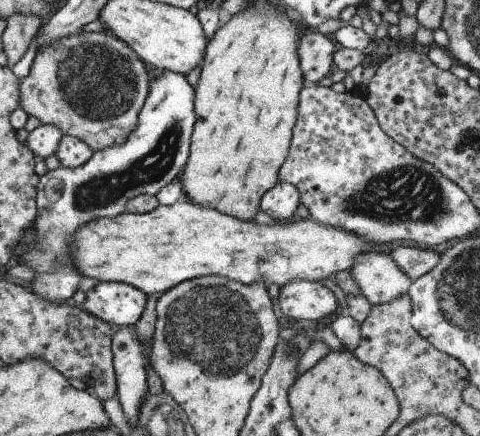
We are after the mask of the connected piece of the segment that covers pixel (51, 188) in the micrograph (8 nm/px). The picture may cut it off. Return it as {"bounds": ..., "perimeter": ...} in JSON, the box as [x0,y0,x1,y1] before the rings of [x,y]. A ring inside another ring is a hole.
{"bounds":[16,71,197,302],"perimeter":[[[163,71],[150,83],[150,92],[145,103],[139,111],[137,127],[133,133],[129,133],[127,141],[123,145],[113,145],[107,149],[93,152],[91,159],[75,169],[59,166],[49,170],[41,176],[36,187],[37,217],[34,221],[35,245],[27,247],[16,263],[27,265],[33,269],[35,279],[30,281],[31,291],[37,293],[45,301],[67,302],[73,293],[78,290],[82,275],[77,271],[73,257],[69,253],[71,243],[75,241],[75,233],[85,223],[91,223],[93,219],[103,217],[117,217],[126,211],[126,203],[129,199],[138,195],[153,195],[169,185],[184,169],[190,155],[190,139],[197,119],[195,115],[195,87],[189,84],[187,77],[173,71]]]}

